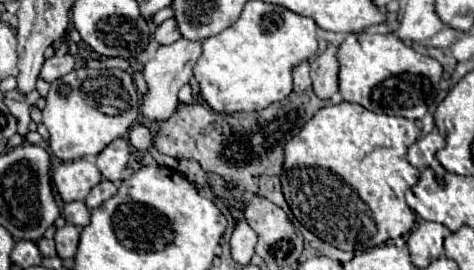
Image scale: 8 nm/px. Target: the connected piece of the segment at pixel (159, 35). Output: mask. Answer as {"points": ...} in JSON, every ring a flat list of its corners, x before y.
{"points":[[169,18,165,20,161,26,157,26,155,30,155,40,159,44,171,44,175,40,181,38,181,32,179,32,179,26,177,26,177,20,175,18]]}

